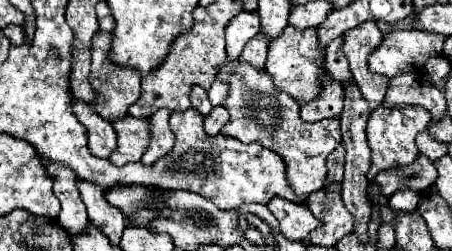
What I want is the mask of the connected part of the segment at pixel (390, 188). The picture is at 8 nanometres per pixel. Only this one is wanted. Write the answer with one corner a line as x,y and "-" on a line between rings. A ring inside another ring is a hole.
418,154
418,158
412,164
382,170
374,178
374,182
380,186
380,190
382,190
382,194
386,198
390,198
398,190
416,190
416,192
422,192
428,186
432,186
434,180
436,180
436,168
422,154

